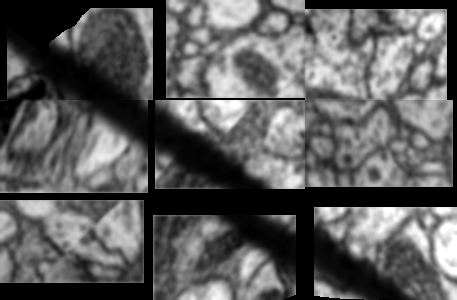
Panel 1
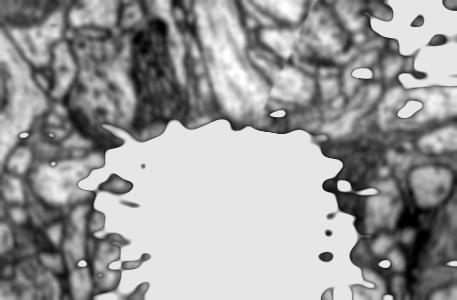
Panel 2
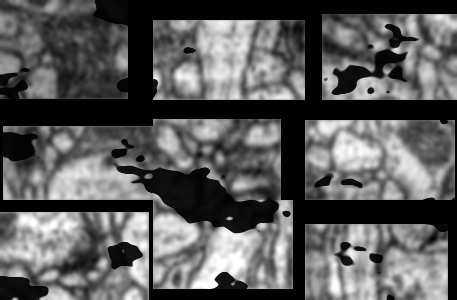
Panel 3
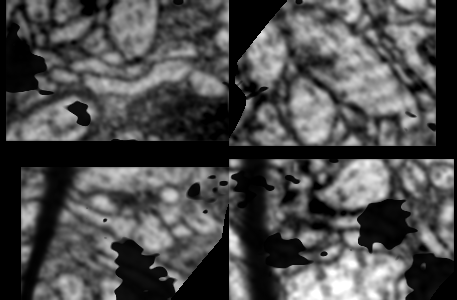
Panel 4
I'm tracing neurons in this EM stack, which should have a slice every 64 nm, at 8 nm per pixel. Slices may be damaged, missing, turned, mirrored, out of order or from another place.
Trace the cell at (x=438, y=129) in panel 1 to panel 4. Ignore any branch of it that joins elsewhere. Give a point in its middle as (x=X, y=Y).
(x=364, y=184)

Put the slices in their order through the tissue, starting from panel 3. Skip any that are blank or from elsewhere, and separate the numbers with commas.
3, 2, 4, 1

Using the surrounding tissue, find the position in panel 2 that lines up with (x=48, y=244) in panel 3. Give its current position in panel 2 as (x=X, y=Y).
(x=115, y=112)

